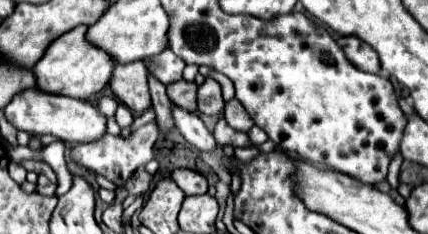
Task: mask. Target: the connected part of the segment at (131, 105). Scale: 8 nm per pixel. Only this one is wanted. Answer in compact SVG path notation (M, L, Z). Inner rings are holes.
M143 61L121 63L115 67L111 77L113 97L119 99L133 113L143 113L151 105L147 87L147 69Z

